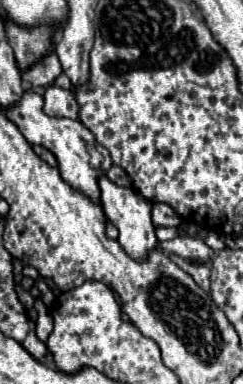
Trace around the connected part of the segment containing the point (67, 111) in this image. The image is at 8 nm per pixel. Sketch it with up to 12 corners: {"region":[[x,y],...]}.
{"region":[[45,89],[43,111],[49,117],[77,119],[73,91]]}

